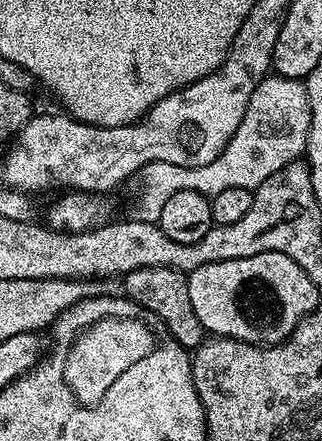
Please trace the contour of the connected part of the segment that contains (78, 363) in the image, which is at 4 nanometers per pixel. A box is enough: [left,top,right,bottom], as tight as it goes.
[63,318,156,404]

